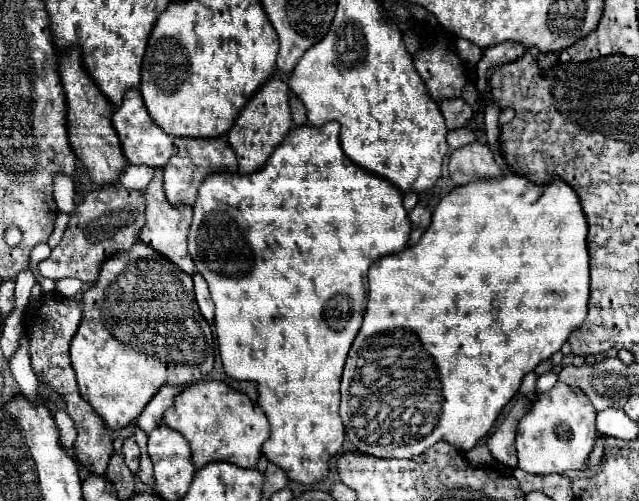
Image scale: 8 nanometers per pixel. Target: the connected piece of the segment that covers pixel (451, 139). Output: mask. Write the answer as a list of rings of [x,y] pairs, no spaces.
[[[458,127],[458,129],[448,131],[446,141],[448,141],[448,145],[450,145],[452,149],[458,149],[458,147],[468,145],[470,141],[476,141],[476,137],[474,137],[474,133],[472,133],[468,127]]]

